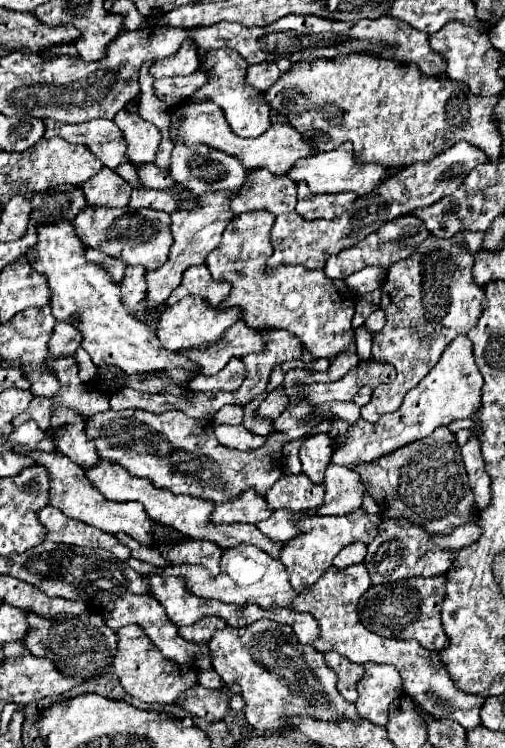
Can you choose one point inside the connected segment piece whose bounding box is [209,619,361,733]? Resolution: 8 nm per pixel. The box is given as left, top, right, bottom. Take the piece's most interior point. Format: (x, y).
(280, 678)

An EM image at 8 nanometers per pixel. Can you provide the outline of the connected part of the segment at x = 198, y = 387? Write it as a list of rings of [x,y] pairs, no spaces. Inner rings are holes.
[[[233,357],[223,371],[219,371],[217,375],[201,375],[195,377],[193,381],[189,381],[189,389],[193,391],[235,391],[241,387],[243,379],[245,379],[245,365],[241,359]]]

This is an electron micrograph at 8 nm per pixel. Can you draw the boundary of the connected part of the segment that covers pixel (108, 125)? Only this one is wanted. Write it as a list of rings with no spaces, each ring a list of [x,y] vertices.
[[[45,119],[45,127],[45,137],[63,137],[69,143],[87,145],[109,169],[115,169],[121,161],[125,161],[125,139],[113,121],[93,119],[79,125],[69,125]]]

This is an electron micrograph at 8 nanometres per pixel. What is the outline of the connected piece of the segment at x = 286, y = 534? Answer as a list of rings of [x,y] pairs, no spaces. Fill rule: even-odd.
[[[277,509],[273,513],[273,517],[269,517],[267,521],[257,523],[257,529],[267,535],[271,541],[275,543],[283,543],[289,541],[289,537],[297,535],[297,527],[293,525],[293,521],[303,515],[303,513],[293,513],[291,509]]]

